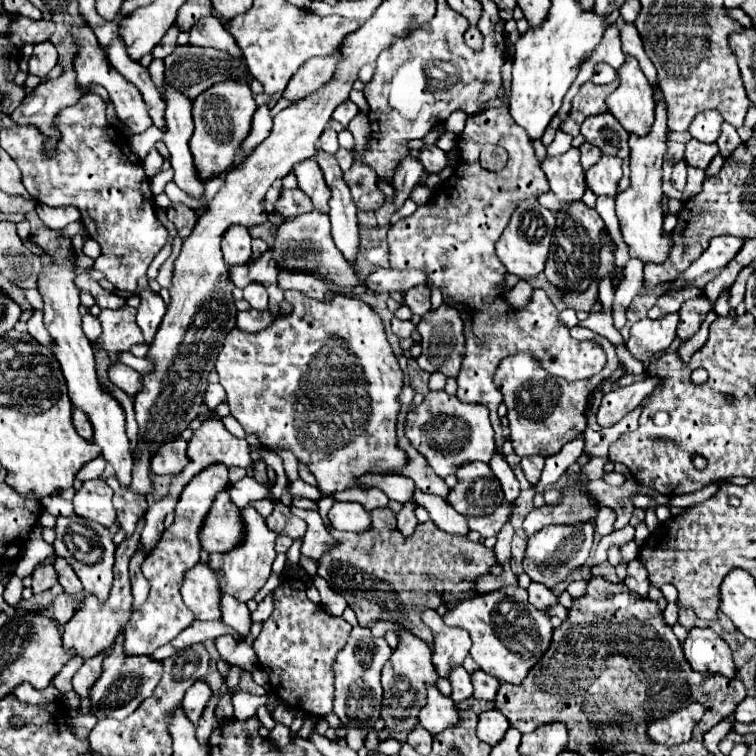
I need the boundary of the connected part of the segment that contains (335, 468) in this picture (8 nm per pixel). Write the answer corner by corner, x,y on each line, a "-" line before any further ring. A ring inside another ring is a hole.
287,291
285,297
293,305
293,313
289,317
277,319
271,327
263,329
261,333
241,333
241,329
235,327
229,333
229,337
225,339
225,345
217,357
215,369
221,377
223,389
227,391
231,415
243,425
245,433
257,435
257,439
265,447
293,451
299,461
309,465
309,469
317,477
319,489
323,489
327,493
345,491
345,489
363,489
365,485
359,481
359,477
363,477
363,475
401,475
401,469
407,465
405,451
399,449
399,445
397,445
397,417
399,417
399,409
401,409
399,395
403,389
403,373
399,369
397,357
393,355
393,349
391,349
387,337
385,337
385,329
383,329
379,315
367,303
363,303
359,299
349,299
339,293
335,295
335,299
331,303
321,303
321,301
309,299
297,291
-
361,373
365,373
365,389
361,389

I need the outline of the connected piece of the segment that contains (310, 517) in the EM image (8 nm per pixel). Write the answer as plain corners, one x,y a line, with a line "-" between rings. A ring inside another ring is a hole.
291,505
290,510
297,517
301,517
303,521
309,521
309,529
307,529
307,535
301,545
303,555
319,559
325,551
329,551
335,545
333,535
327,531
321,515
316,510
299,509
294,505

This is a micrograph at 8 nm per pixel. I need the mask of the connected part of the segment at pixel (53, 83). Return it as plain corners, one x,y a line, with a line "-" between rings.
69,69
69,71
63,71
59,77
55,79
47,79
43,81
37,89
33,89
25,99
23,103
11,113
11,119
17,123
17,125
33,125
35,129
39,129
43,135
45,135
45,143
43,143
43,153
45,155
55,155
57,153
57,141
59,141
59,131
55,127
55,117
59,115
61,109
69,107
69,105
75,105
79,101
81,95
85,95
87,91
79,87
77,79
75,79
75,71

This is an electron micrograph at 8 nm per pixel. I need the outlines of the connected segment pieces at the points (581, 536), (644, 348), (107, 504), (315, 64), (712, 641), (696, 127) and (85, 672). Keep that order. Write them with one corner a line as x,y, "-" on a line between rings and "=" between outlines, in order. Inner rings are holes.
591,523
547,525
529,537
525,559
523,559
523,571
531,577
531,581
543,583
547,589
553,589
557,583
565,581
569,573
585,565
591,545
593,545
593,525
=
671,313
661,319
641,319
639,325
631,327
631,339
627,347
639,361
649,361
657,353
663,353
675,339
679,315
=
103,479
85,481
83,487
73,497
75,515
97,521
103,527
111,527
117,519
111,497
113,497
113,489
=
331,53
329,57
313,57
297,69
297,73
291,77
287,89
285,89
285,99
289,101
301,101
309,93
317,91
329,77
333,77
337,69
337,61
341,61
341,53
=
691,629
683,651
685,659
697,673
723,677
735,677
737,673
729,645
711,629
=
703,111
693,119
689,133
701,143
715,143
721,135
721,125
723,117
717,111
=
97,655
97,657
91,657
91,659
87,659
85,663
83,663
83,667
75,673
75,677
73,677
73,689
81,695
81,709
79,709
79,713
81,715
89,715
89,711
91,711
91,707
89,707
89,689
91,689
91,685
95,683
95,679
97,679
97,675
101,673
101,663
103,663
103,659
105,659
105,655

